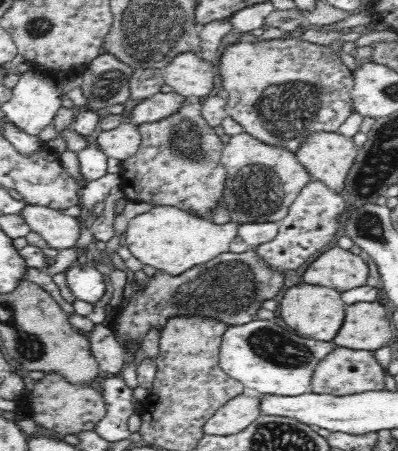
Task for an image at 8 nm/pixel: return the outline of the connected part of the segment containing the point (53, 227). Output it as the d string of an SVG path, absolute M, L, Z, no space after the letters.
M28 204L20 215L30 230L39 233L53 250L75 247L76 241L80 239L81 223L60 210Z

